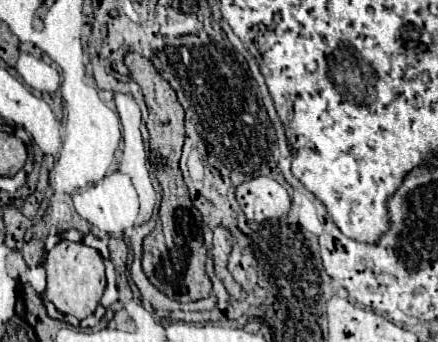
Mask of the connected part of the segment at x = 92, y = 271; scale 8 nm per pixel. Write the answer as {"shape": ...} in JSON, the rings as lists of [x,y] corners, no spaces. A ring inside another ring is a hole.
{"shape":[[[61,240],[57,246],[53,246],[47,252],[43,266],[47,270],[45,298],[51,300],[57,306],[57,310],[61,310],[63,314],[73,314],[79,320],[95,312],[105,290],[105,264],[99,250],[83,242],[77,244],[77,242]]]}

